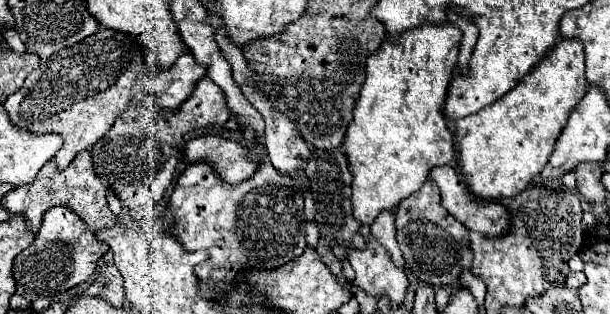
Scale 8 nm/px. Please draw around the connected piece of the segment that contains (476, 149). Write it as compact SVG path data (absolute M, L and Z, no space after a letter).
M559 37L555 45L551 47L551 51L511 91L507 91L501 99L483 107L481 111L459 119L455 123L457 125L455 141L459 143L457 147L461 151L461 173L469 189L477 195L477 199L499 201L501 197L513 197L521 193L531 183L531 179L539 175L541 169L547 165L553 145L559 139L569 119L569 113L583 99L587 89L589 87L587 87L587 77L585 77L583 45L579 45L579 39Z

